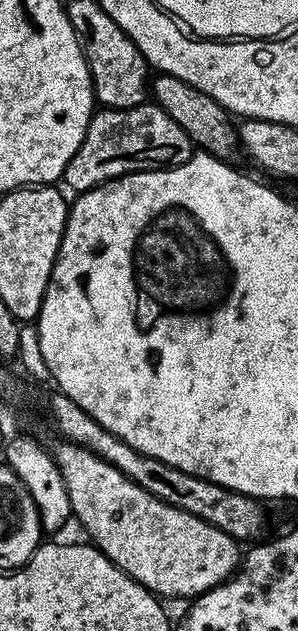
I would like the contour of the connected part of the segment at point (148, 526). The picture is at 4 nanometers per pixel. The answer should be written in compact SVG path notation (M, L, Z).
M60 442L60 445L54 448L54 455L58 470L62 470L62 478L66 482L66 492L70 494L75 523L80 523L88 531L87 539L99 548L102 554L106 554L110 562L114 562L142 587L155 592L157 597L198 597L203 592L209 592L214 586L223 584L240 567L241 545L234 538L230 538L230 534L218 530L218 526L210 526L210 522L154 498L154 494L142 490L138 482L126 478L122 470L82 446Z

